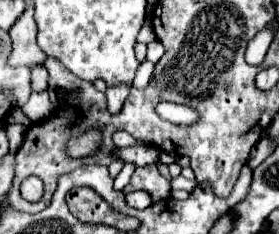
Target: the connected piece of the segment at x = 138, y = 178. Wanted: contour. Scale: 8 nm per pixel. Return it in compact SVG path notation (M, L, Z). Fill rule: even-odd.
M151 164L139 167L132 174L128 186L124 188L124 192L136 192L136 190L144 190L152 196L152 202L160 202L169 198L171 185L170 181L161 175L157 166Z

